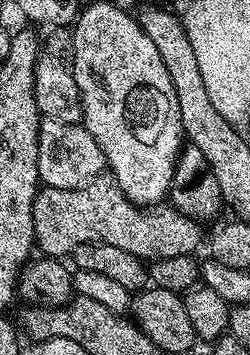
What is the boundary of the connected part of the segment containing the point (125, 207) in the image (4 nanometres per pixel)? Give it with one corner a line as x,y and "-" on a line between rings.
103,174
98,177
96,186
85,188
73,188
72,190
56,190
55,188
43,187
37,198
34,200
34,209
32,210
32,222
34,223
34,239
39,249
43,248
45,255
50,258
66,258
73,253
76,246
80,246
84,242
108,242
108,246
116,246
120,250
128,250
128,254
136,254
143,262
153,262
163,260
164,258
180,258
197,253
197,248
204,244
204,236
202,240
203,225
192,217
186,216
173,206
139,206
133,204
130,199
120,190
120,186
114,181
113,176

